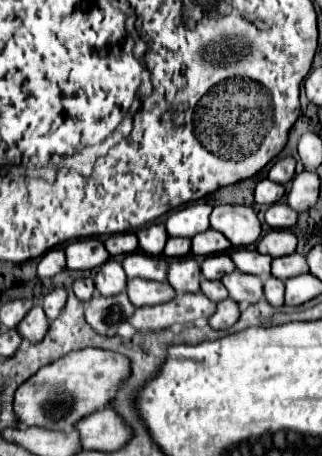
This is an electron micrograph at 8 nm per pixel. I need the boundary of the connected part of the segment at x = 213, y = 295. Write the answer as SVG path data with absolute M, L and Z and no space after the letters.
M202 279L200 289L202 289L202 293L204 293L210 301L214 301L214 303L218 303L218 301L222 301L222 299L228 297L228 291L226 291L226 287L224 287L220 281Z

